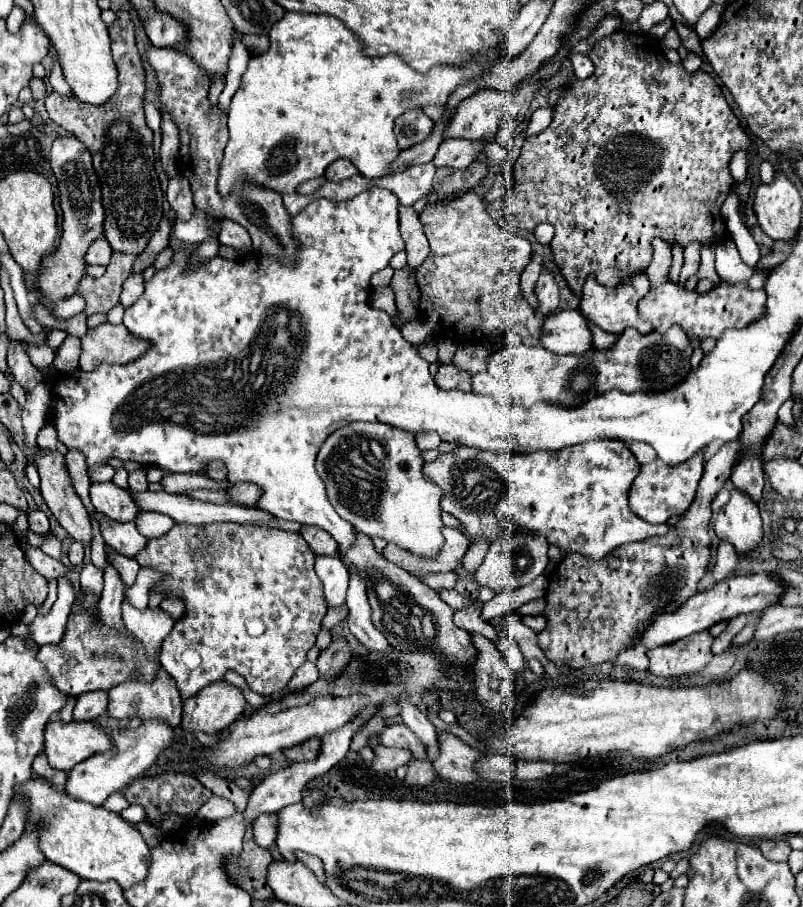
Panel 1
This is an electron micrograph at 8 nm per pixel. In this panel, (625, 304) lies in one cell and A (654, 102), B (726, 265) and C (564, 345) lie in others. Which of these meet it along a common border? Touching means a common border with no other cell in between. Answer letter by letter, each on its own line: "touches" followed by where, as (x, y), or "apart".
A: touches (607, 284)
B: apart
C: touches (583, 315)

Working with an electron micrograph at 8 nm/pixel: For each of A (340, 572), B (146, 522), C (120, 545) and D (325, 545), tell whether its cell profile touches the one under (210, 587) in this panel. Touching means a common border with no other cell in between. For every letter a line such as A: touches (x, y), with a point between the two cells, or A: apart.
A: touches (320, 582)
B: touches (163, 534)
C: touches (142, 549)
D: touches (307, 543)

